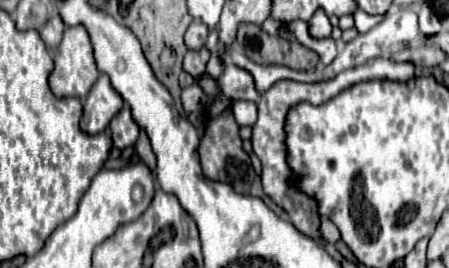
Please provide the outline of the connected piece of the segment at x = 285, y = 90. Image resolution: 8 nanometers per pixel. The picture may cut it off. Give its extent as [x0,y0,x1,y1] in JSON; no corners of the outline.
[253,57,415,239]

